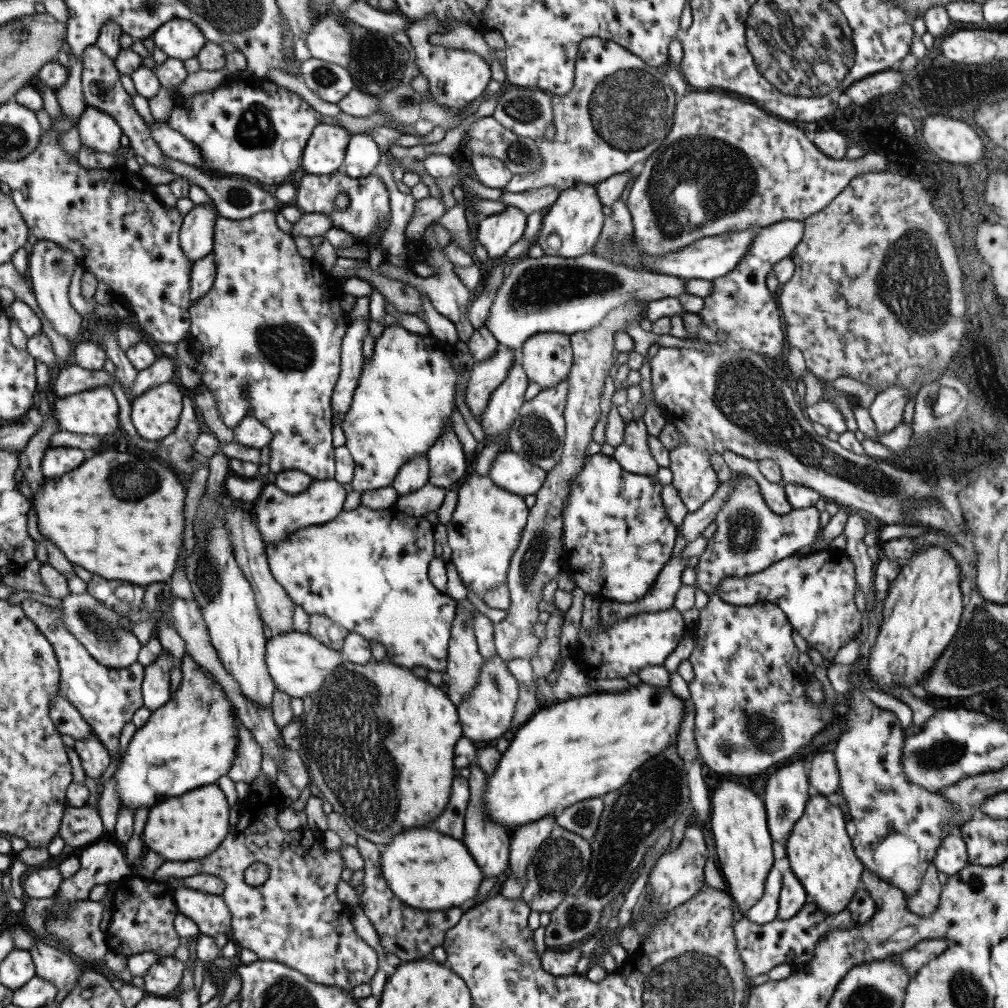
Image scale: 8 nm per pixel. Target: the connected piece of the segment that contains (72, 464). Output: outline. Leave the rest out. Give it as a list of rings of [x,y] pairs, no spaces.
[[[71,447],[48,448],[43,453],[40,461],[41,472],[45,479],[57,478],[63,472],[69,472],[77,468],[88,453],[83,450]]]

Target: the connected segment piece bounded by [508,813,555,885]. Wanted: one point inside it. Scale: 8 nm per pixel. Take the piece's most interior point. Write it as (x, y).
(524, 840)

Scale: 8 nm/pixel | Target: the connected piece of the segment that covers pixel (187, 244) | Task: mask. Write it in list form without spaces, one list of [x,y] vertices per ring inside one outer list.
[[[205,204],[193,205],[182,217],[179,246],[192,264],[212,252],[213,227],[217,217],[214,206]]]

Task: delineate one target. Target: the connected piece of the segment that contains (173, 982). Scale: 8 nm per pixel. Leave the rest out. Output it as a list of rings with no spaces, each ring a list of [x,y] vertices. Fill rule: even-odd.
[[[161,957],[142,976],[143,991],[155,997],[173,997],[178,992],[185,967],[175,958]]]

